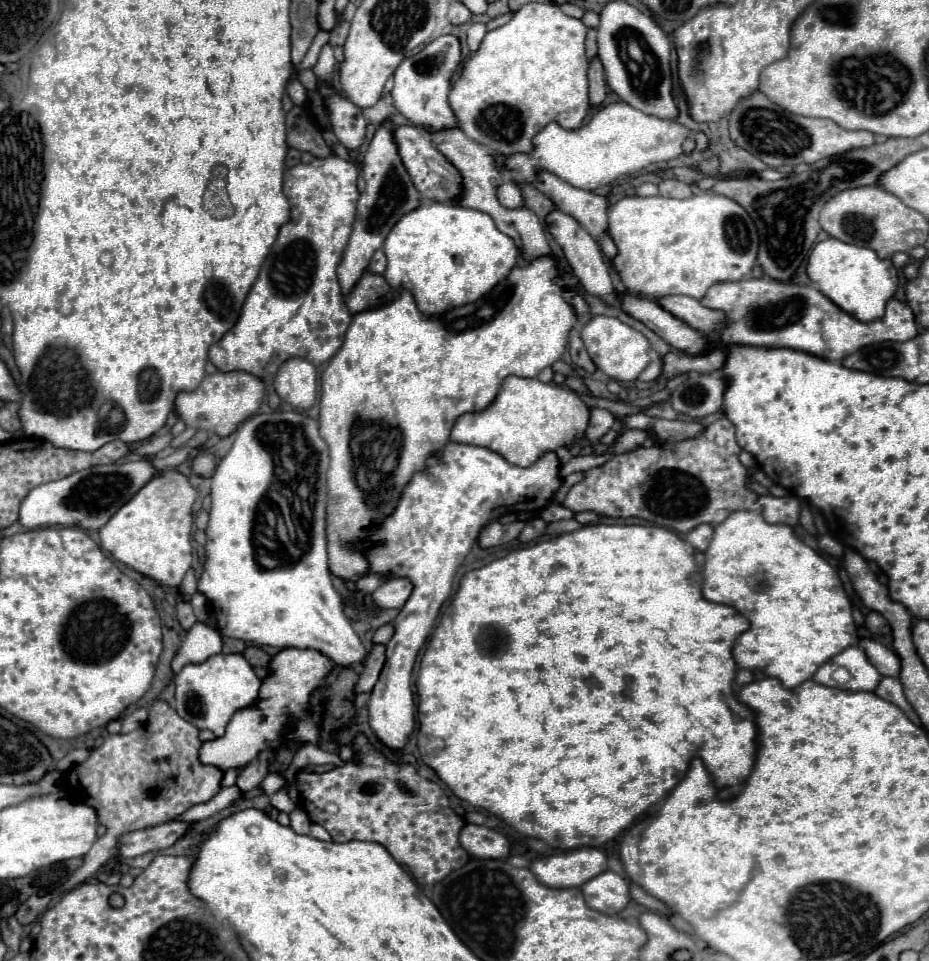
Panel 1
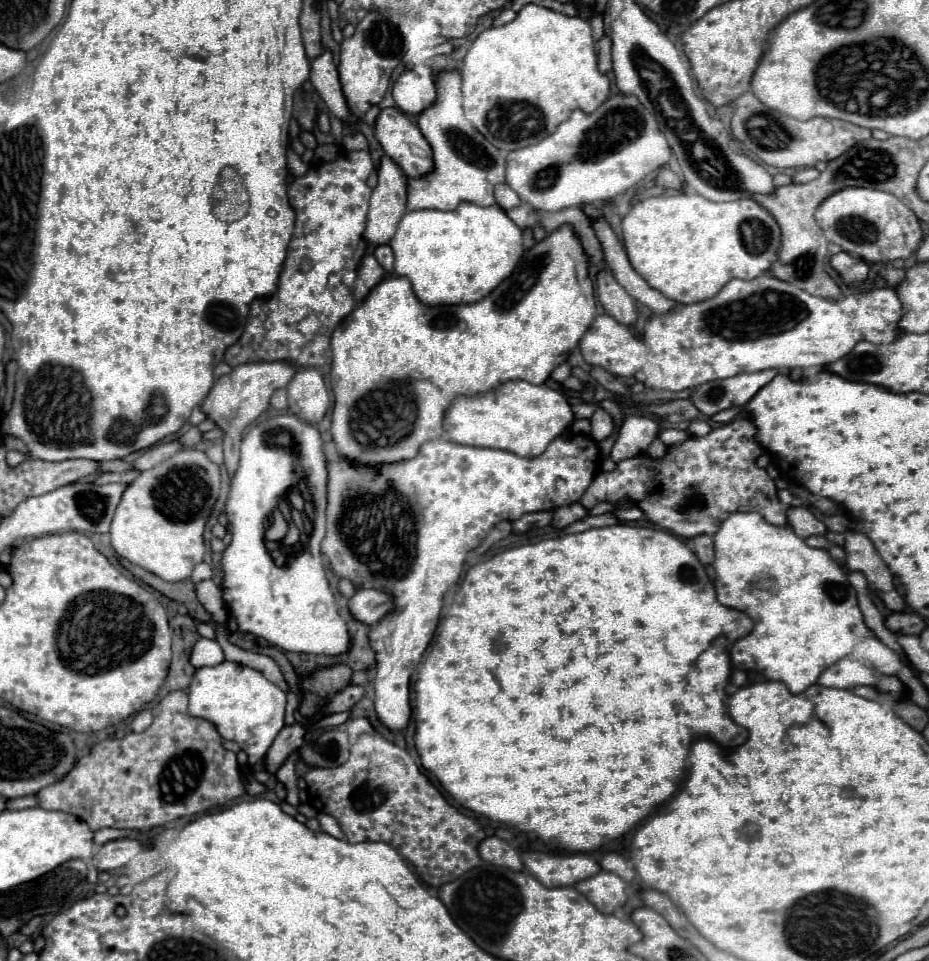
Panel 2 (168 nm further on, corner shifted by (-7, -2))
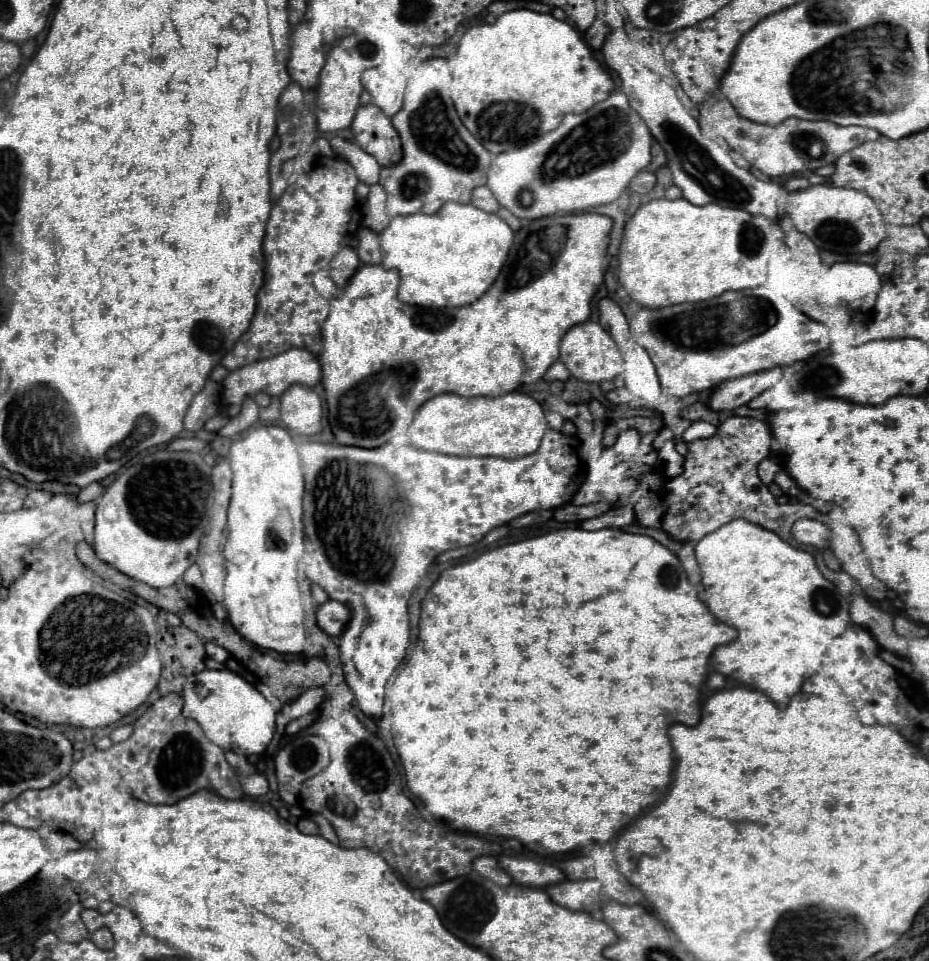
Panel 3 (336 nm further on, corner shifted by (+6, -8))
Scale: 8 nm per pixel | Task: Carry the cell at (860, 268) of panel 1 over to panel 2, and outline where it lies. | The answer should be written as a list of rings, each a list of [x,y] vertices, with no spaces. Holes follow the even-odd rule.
[[[839,252],[835,256],[831,256],[831,266],[841,272],[841,276],[847,280],[847,282],[865,282],[867,280],[867,274],[869,274],[869,266],[863,258],[857,258],[857,256],[851,256],[847,252]]]

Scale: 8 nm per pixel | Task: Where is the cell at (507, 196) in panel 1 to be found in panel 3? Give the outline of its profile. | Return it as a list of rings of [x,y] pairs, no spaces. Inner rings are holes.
[[[480,186],[472,192],[472,204],[478,206],[480,210],[486,210],[486,212],[498,212],[498,208],[500,208],[498,200],[494,198],[494,194],[486,186]]]

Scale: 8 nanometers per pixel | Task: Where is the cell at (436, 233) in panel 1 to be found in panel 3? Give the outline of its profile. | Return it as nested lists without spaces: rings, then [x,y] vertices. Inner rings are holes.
[[[446,202],[436,214],[410,214],[410,216],[396,216],[388,224],[388,228],[380,234],[380,248],[382,248],[382,266],[396,268],[400,272],[400,288],[398,300],[414,306],[424,308],[446,308],[446,306],[466,306],[478,300],[490,284],[500,274],[504,266],[514,234],[510,226],[498,218],[496,214],[488,214],[478,210],[472,204],[458,204]]]

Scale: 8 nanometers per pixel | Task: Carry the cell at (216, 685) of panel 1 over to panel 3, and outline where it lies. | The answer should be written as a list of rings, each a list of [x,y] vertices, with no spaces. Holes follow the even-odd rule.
[[[202,670],[188,676],[184,690],[184,708],[186,718],[194,718],[206,738],[220,746],[222,750],[232,750],[236,754],[252,756],[262,754],[272,742],[276,732],[276,712],[272,704],[258,692],[258,688],[246,682],[240,674],[230,670]]]

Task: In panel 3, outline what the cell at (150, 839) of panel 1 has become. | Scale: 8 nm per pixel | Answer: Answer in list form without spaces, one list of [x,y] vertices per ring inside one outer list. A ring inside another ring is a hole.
[[[92,848],[68,852],[56,862],[56,870],[74,882],[84,882],[86,878],[90,878],[96,866],[98,866],[98,852]]]

